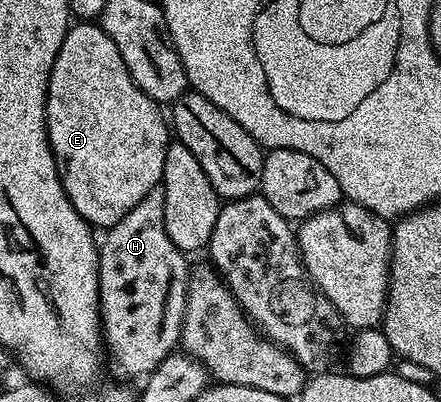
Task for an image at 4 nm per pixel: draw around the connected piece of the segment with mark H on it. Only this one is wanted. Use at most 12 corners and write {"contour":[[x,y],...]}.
{"contour":[[163,203],[107,231],[100,320],[110,366],[147,376],[181,345],[186,254]]}

